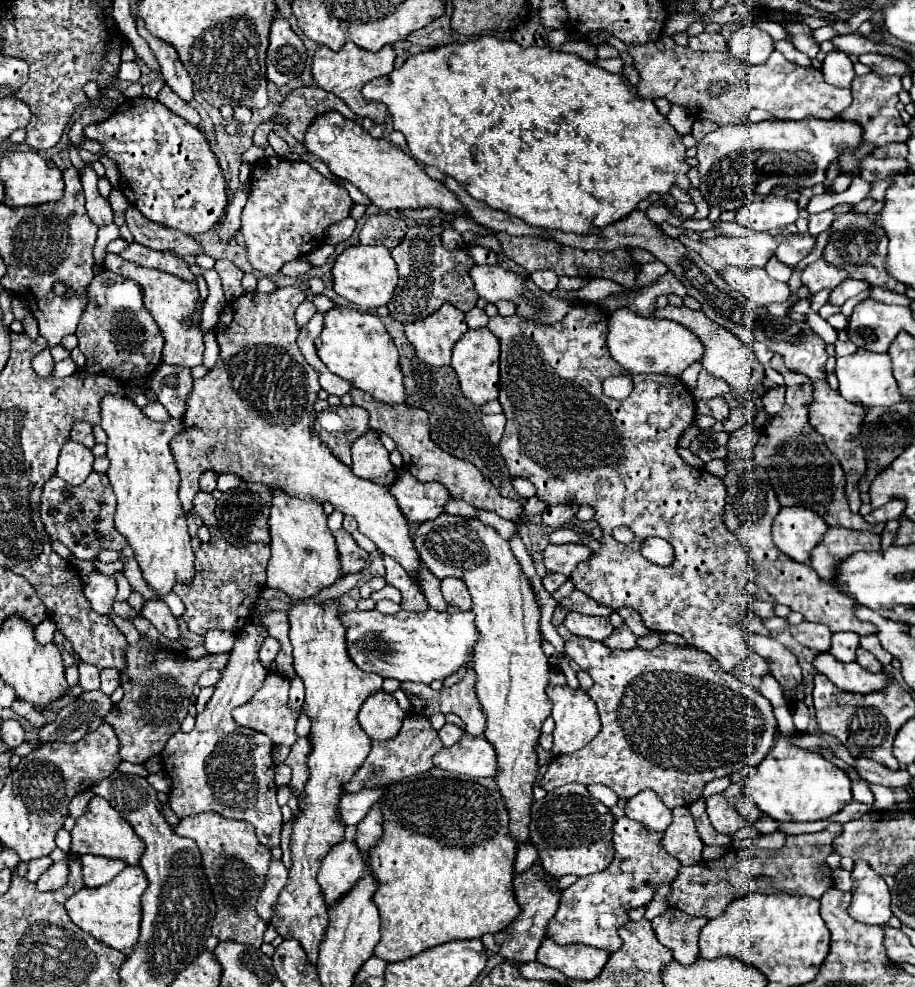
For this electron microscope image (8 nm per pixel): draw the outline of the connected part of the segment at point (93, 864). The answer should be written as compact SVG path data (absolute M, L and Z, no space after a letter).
M82 855L80 863L82 863L82 879L86 887L102 887L124 869L122 861L114 861L98 855Z

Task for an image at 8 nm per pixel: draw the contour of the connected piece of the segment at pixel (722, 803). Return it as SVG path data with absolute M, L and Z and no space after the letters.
M714 793L712 797L706 799L708 805L708 815L712 821L712 827L720 833L736 833L746 825L746 821L740 817L740 813L726 801L724 793Z

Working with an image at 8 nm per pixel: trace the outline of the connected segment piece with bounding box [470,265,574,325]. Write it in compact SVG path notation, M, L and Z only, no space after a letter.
M474 265L470 269L470 277L476 285L476 291L480 293L480 297L484 297L486 301L494 303L498 299L510 299L516 301L518 305L518 315L524 319L532 319L544 325L554 325L558 321L562 321L562 317L570 311L570 305L574 305L574 301L566 301L566 299L554 299L550 297L550 293L538 289L534 285L534 281L530 279L520 279L516 273L502 269L500 265Z

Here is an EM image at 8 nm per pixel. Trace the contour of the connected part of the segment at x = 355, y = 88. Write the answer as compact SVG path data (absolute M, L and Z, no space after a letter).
M346 43L338 53L334 53L328 47L318 47L318 51L312 57L312 75L318 87L322 87L324 91L332 91L338 99L342 99L358 117L370 117L376 123L382 123L386 119L386 105L378 103L378 101L366 101L362 97L362 87L378 77L384 77L388 73L392 73L394 69L394 61L396 61L396 53L392 49L392 45L384 45L380 51L372 53L372 51L364 51L360 47L356 47L354 43Z

